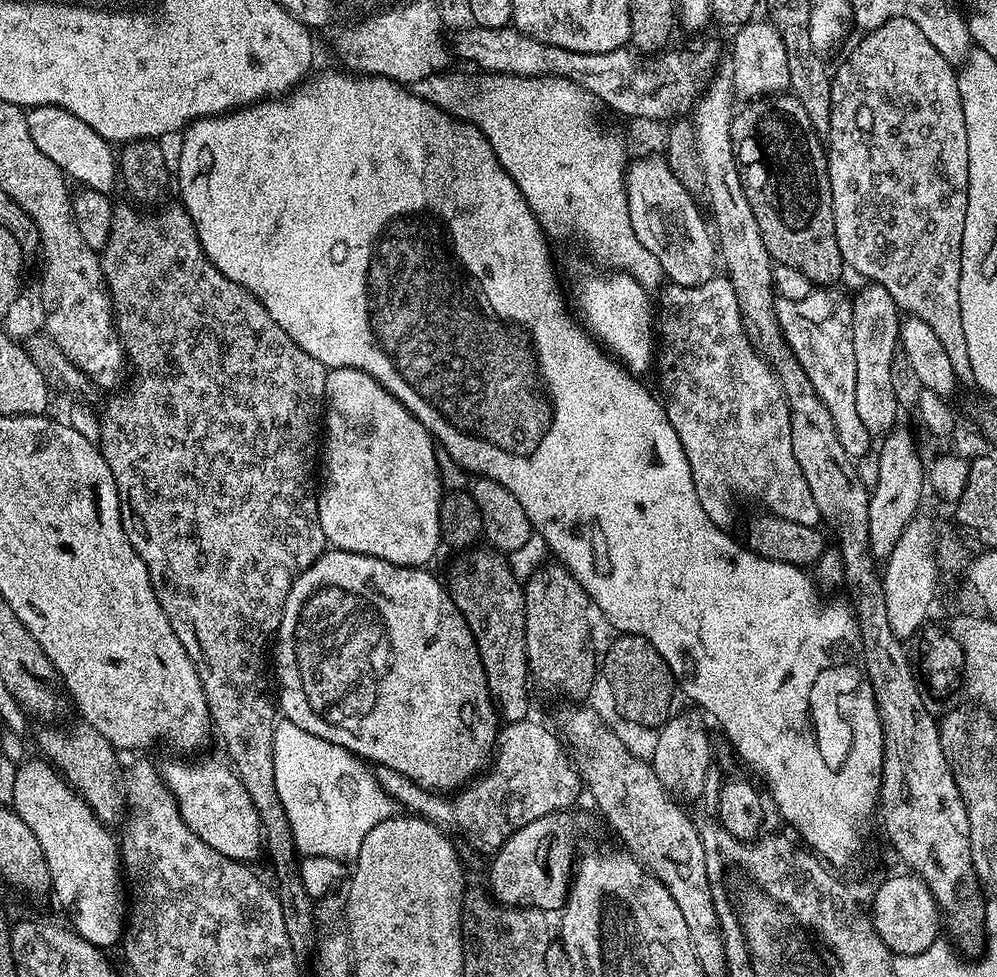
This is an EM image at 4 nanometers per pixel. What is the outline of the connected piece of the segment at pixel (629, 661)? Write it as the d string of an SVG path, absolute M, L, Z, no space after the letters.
M620 634L602 656L602 680L608 683L612 691L612 700L616 703L616 712L624 720L637 724L640 728L659 729L668 721L672 708L672 691L678 688L678 681L672 675L670 666L654 650L654 646L646 638Z

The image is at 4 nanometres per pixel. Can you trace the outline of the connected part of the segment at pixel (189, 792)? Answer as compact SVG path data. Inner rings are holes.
M188 758L176 759L180 760L172 760L162 768L162 779L175 798L180 817L186 822L188 829L198 834L198 838L202 838L206 846L218 850L218 854L231 860L253 862L252 860L262 856L262 833L258 810L254 810L254 802L250 802L250 794L246 794L246 786L242 786L242 782L231 767L223 759L220 759L221 761L196 760L193 764L188 761L191 760Z

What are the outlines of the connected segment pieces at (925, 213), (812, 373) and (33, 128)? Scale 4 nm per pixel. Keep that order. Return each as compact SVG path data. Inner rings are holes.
M892 16L882 26L872 32L864 32L857 42L856 49L831 73L832 89L830 90L830 124L826 135L826 155L828 158L828 177L834 206L834 234L838 234L838 250L845 265L853 268L865 281L880 284L889 291L898 308L911 316L922 318L938 339L946 355L950 357L950 367L954 370L957 381L970 390L976 388L974 370L977 365L966 347L966 333L962 331L962 306L958 286L962 270L962 230L968 228L966 202L968 201L968 147L966 146L966 114L962 110L962 98L958 94L958 72L953 61L942 58L942 54L922 34L920 27L905 16Z
M816 286L812 293L801 300L777 299L776 317L780 323L782 334L790 346L790 350L798 358L802 370L806 370L806 378L810 378L810 386L822 398L822 402L830 410L830 418L834 418L834 430L838 430L838 442L846 449L846 454L853 458L873 451L874 437L867 432L858 418L855 401L855 364L854 364L854 330L852 329L852 300L844 292L839 292L836 286Z
M47 104L44 107L34 107L27 111L27 126L29 127L30 138L34 146L46 157L63 170L64 174L71 181L80 182L83 187L98 190L99 192L111 193L113 186L118 182L118 160L109 141L102 138L100 134L90 129L86 122L74 116L68 110L58 107L56 104Z

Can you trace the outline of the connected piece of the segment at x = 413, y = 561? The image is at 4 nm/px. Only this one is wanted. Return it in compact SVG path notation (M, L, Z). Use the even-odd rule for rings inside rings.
M357 368L331 369L326 378L324 398L326 401L326 411L322 417L322 424L326 431L322 436L322 487L318 492L318 522L322 526L322 534L324 535L325 541L327 541L333 549L341 552L357 552L358 554L366 554L367 556L373 556L374 558L385 560L391 564L401 564L404 568L419 568L421 566L431 565L431 560L436 556L436 547L441 547L442 544L442 537L440 535L440 498L442 495L442 487L440 488L440 468L436 465L436 452L438 456L438 448L432 439L432 435L422 426L422 422L418 422L418 418L414 418L414 414L410 414L410 410L406 410L406 406L402 406L402 402L398 402L398 398L394 398L394 394L390 394L381 384L379 384L378 381L374 378L370 378L370 374L366 374Z

